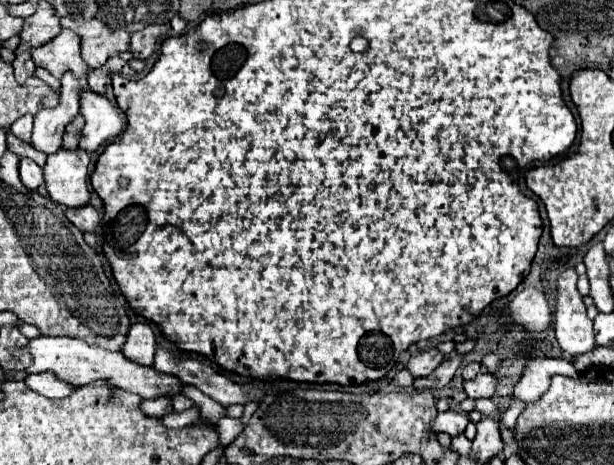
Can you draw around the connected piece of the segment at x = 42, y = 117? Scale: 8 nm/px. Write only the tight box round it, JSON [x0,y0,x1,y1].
[30,73,80,155]

